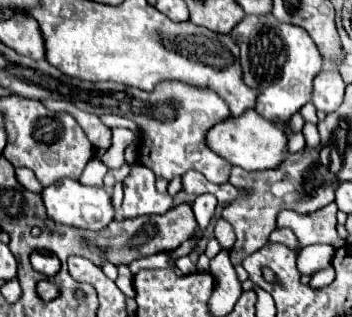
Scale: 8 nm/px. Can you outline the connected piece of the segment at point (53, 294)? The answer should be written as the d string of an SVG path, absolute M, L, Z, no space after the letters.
M43 280L43 282L37 284L37 292L39 292L39 296L41 296L43 300L53 300L53 298L57 298L57 286L51 284L51 282L47 282L47 280Z

